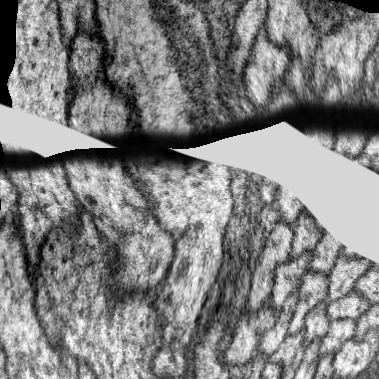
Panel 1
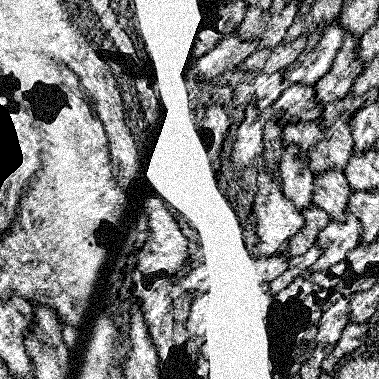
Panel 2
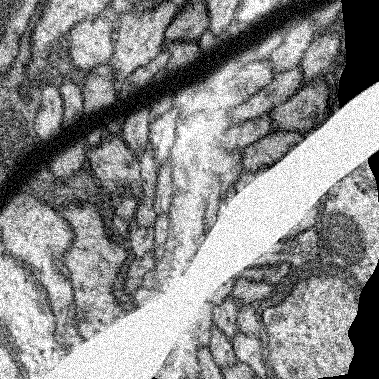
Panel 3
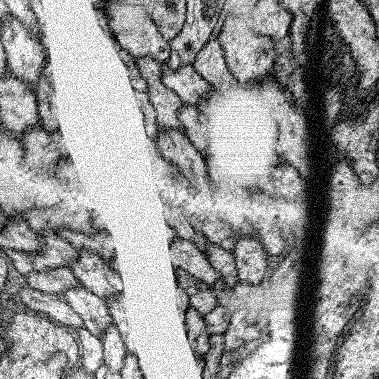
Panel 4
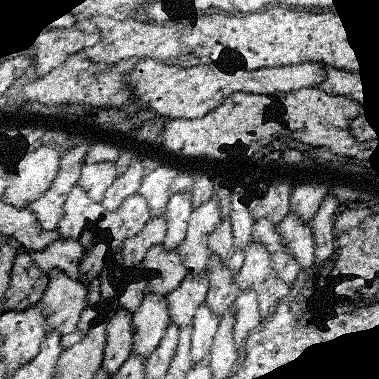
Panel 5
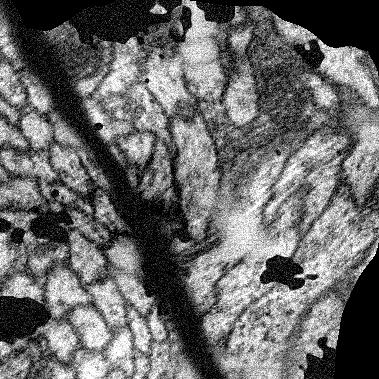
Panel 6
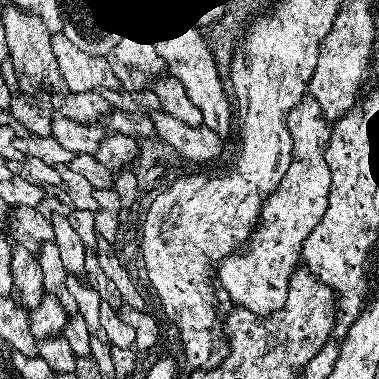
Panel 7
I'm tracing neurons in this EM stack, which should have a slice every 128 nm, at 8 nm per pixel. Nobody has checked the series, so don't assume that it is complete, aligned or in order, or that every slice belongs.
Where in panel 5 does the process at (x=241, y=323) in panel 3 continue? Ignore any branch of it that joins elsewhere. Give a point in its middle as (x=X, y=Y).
(x=324, y=235)

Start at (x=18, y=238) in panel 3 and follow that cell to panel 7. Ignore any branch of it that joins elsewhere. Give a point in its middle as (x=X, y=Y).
(x=256, y=279)

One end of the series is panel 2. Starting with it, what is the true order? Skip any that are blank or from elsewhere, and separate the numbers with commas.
2, 1, 7, 6, 4, 5, 3

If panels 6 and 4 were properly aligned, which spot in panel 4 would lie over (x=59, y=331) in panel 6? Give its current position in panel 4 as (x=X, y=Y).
(x=81, y=326)

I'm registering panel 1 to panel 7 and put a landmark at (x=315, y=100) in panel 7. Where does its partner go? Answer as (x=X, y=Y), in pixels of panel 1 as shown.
(x=90, y=105)

